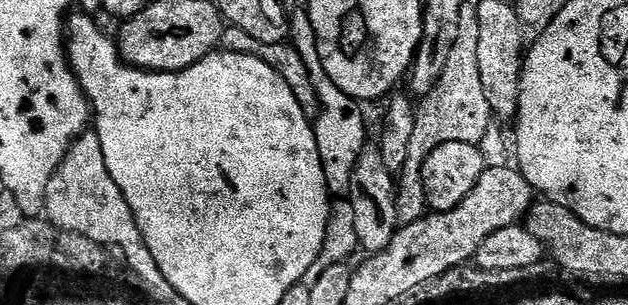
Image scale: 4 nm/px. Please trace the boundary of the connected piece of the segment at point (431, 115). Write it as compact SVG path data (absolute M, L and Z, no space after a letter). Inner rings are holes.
M469 16L462 20L461 35L451 52L450 60L443 69L439 82L429 95L420 99L416 107L417 119L415 132L411 135L411 145L407 151L407 164L403 164L401 173L396 179L397 188L397 221L401 226L414 224L427 213L427 196L423 188L423 164L435 148L452 142L477 144L483 140L489 125L495 122L491 104L487 104L487 95L483 93L483 84L476 80L461 82L464 78L472 79L477 61L477 33L479 24Z

